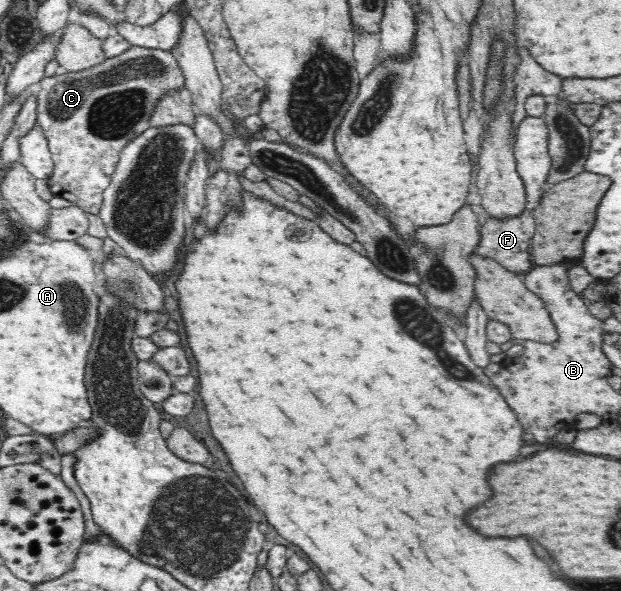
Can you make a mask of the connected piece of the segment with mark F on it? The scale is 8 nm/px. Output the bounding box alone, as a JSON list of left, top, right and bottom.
[477,207,535,275]

